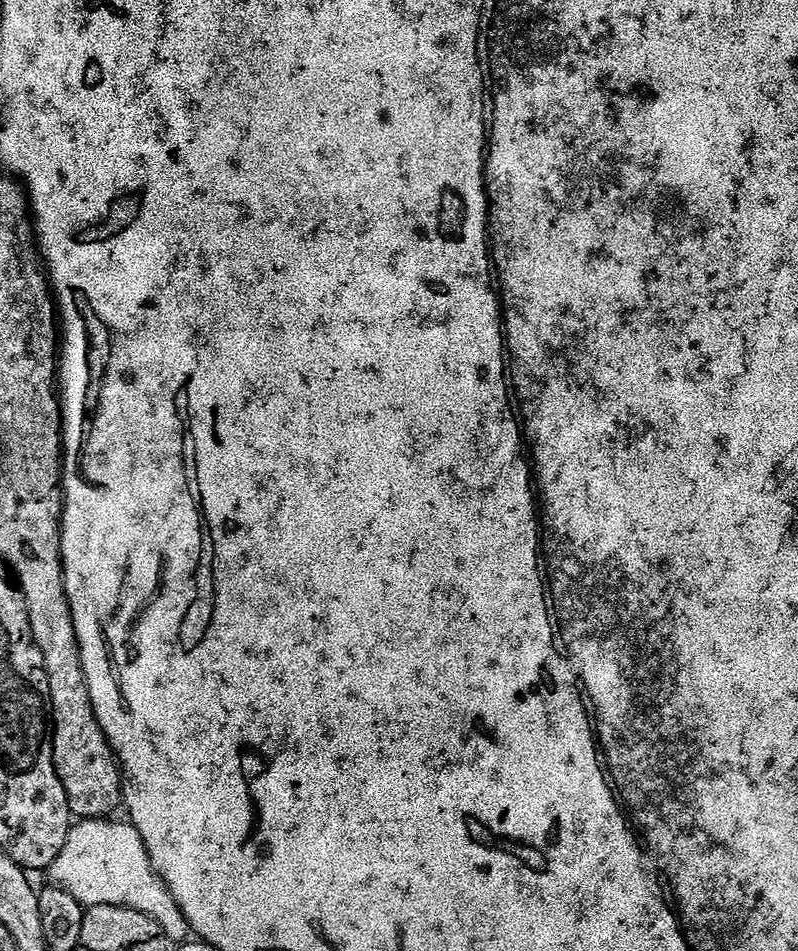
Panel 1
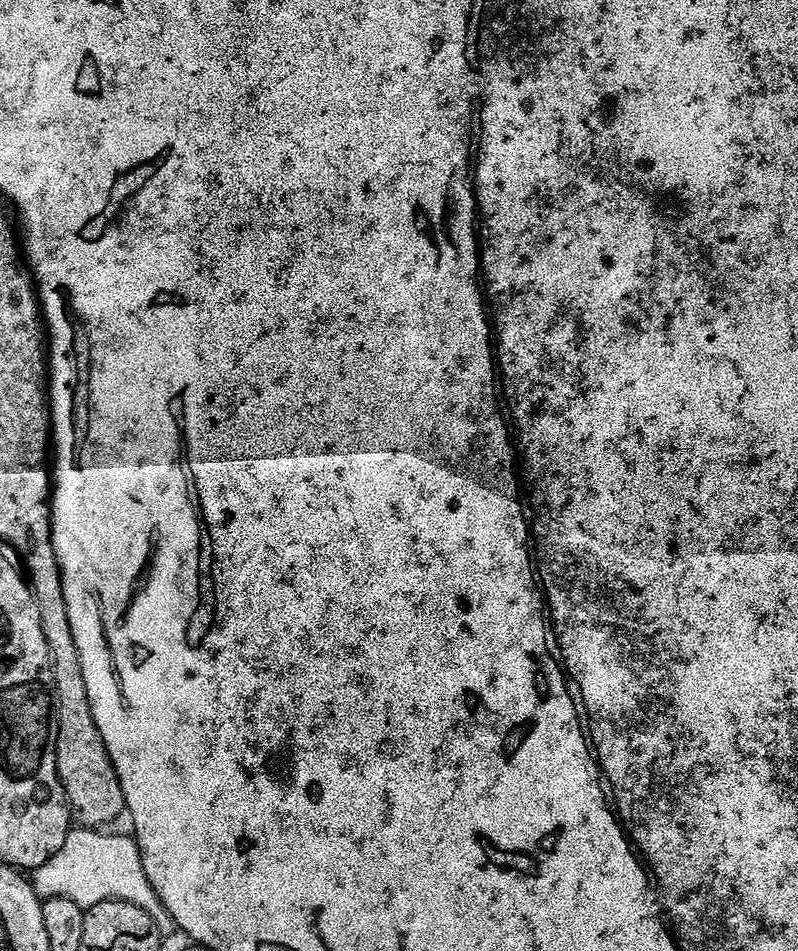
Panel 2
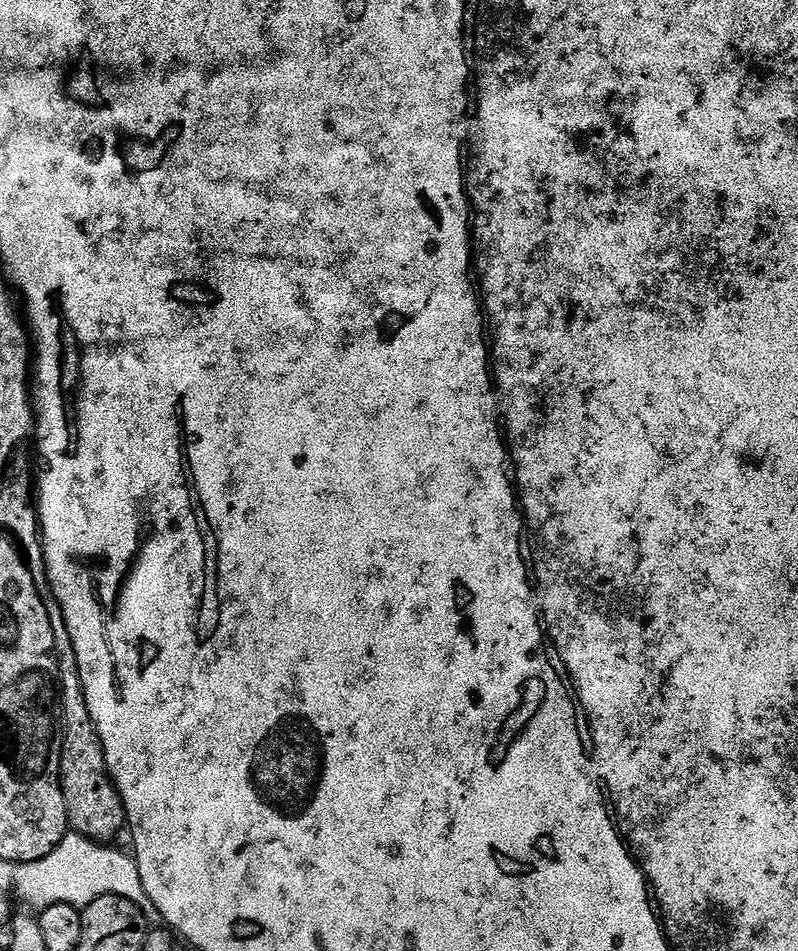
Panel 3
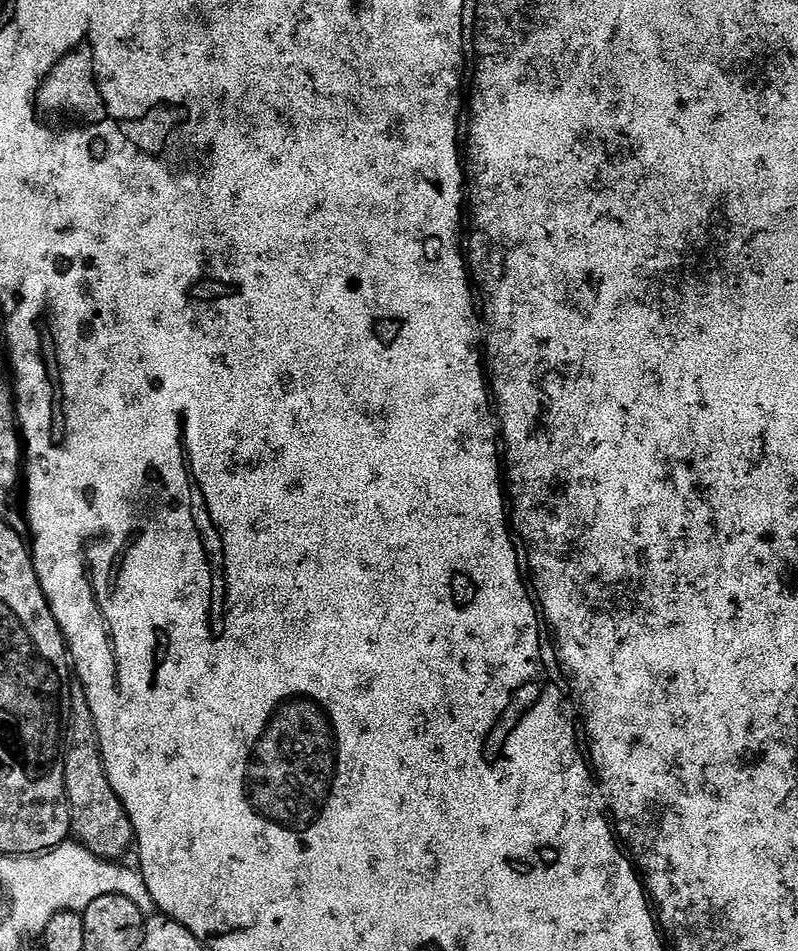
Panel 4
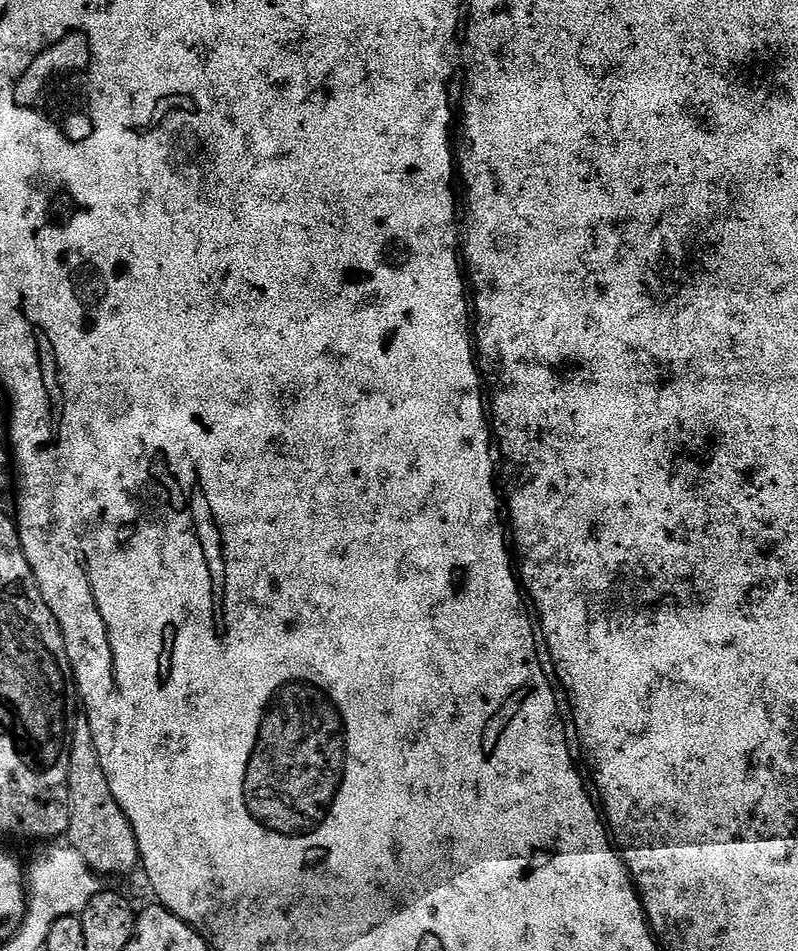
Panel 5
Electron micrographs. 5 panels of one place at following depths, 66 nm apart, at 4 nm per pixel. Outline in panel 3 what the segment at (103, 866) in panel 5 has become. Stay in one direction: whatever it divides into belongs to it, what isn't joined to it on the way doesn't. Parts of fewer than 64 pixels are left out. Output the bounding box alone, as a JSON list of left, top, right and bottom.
[48,603,126,845]

